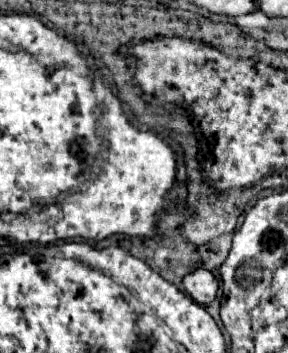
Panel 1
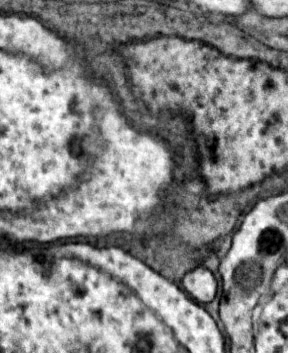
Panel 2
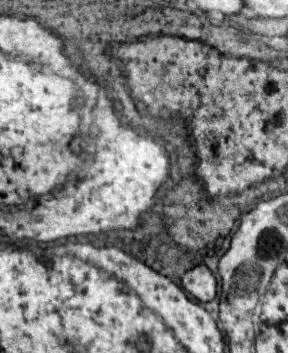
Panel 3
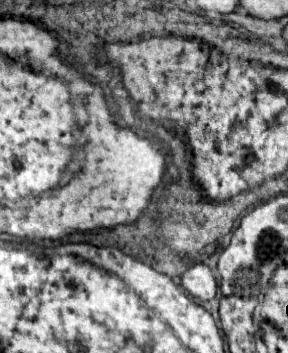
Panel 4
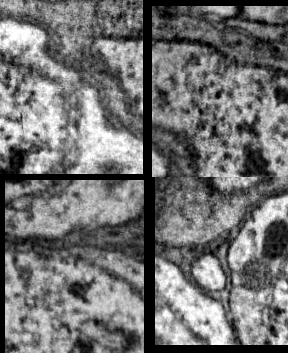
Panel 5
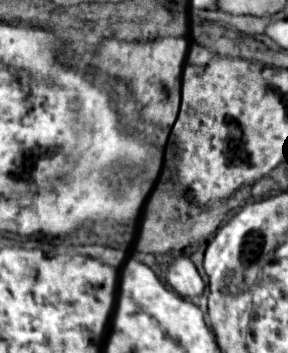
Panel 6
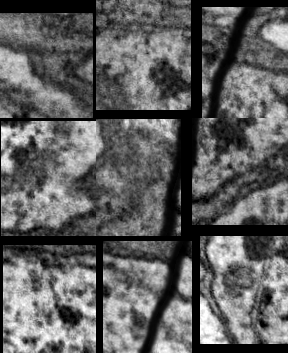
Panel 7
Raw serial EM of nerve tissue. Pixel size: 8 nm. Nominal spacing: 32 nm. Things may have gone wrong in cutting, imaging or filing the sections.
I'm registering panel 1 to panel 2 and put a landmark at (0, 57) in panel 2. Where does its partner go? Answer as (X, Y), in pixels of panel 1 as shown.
(0, 57)

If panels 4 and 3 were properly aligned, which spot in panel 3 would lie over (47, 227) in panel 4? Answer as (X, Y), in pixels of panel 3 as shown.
(47, 227)

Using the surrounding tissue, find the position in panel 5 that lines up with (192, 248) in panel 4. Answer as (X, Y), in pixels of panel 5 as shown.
(202, 239)

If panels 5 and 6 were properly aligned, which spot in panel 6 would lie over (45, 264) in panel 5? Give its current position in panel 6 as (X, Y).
(53, 263)

